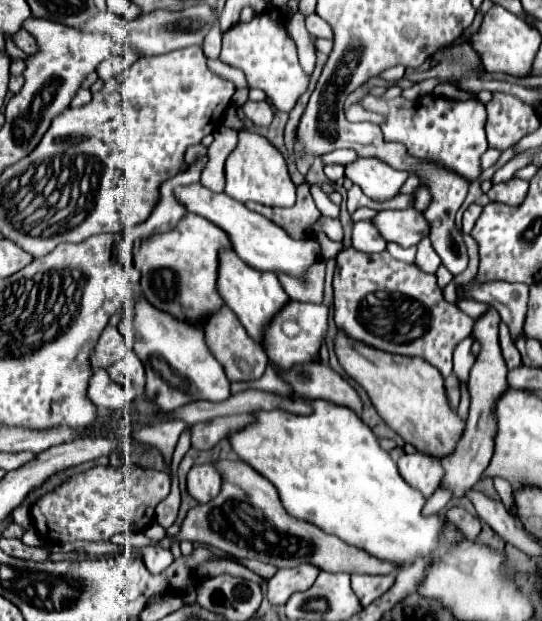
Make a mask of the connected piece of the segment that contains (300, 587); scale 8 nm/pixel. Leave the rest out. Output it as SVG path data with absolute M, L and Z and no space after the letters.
M301 565L297 569L279 569L269 581L267 581L267 591L265 597L269 599L271 605L285 605L291 593L295 591L305 591L313 585L317 577L317 569L313 565Z

